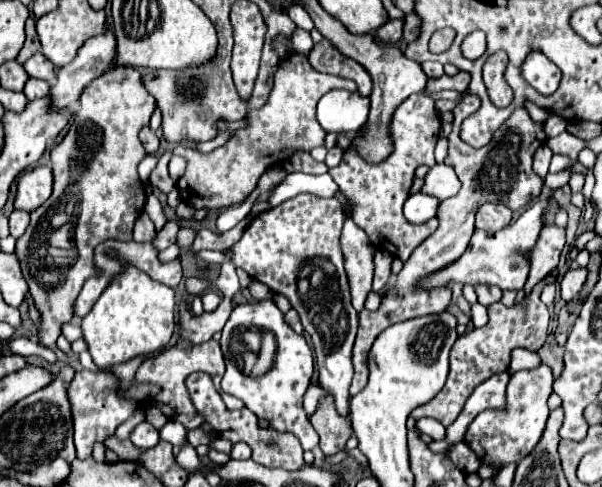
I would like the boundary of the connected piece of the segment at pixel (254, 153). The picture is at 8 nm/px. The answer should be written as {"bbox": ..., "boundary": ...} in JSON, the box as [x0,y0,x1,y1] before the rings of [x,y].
{"bbox":[175,53,357,211],"boundary":[[[293,53],[279,63],[275,73],[275,85],[269,97],[269,105],[261,109],[249,109],[245,115],[245,127],[237,129],[223,147],[201,153],[197,149],[177,145],[175,153],[187,159],[185,175],[177,181],[179,195],[193,209],[217,211],[231,205],[243,203],[257,185],[257,179],[269,165],[281,165],[299,151],[311,151],[325,143],[327,133],[315,119],[317,101],[333,89],[357,91],[357,85],[347,79],[347,83],[337,83],[333,75],[317,73],[307,57]]]}

